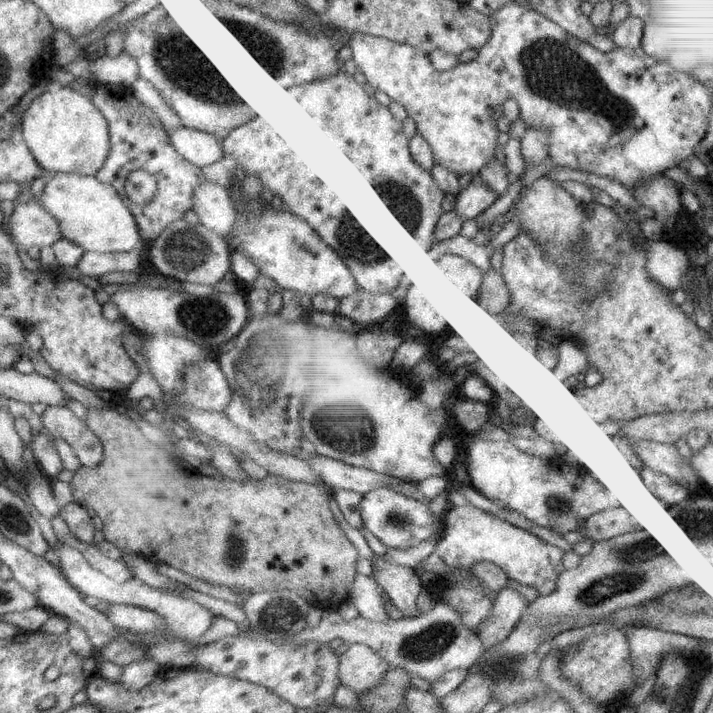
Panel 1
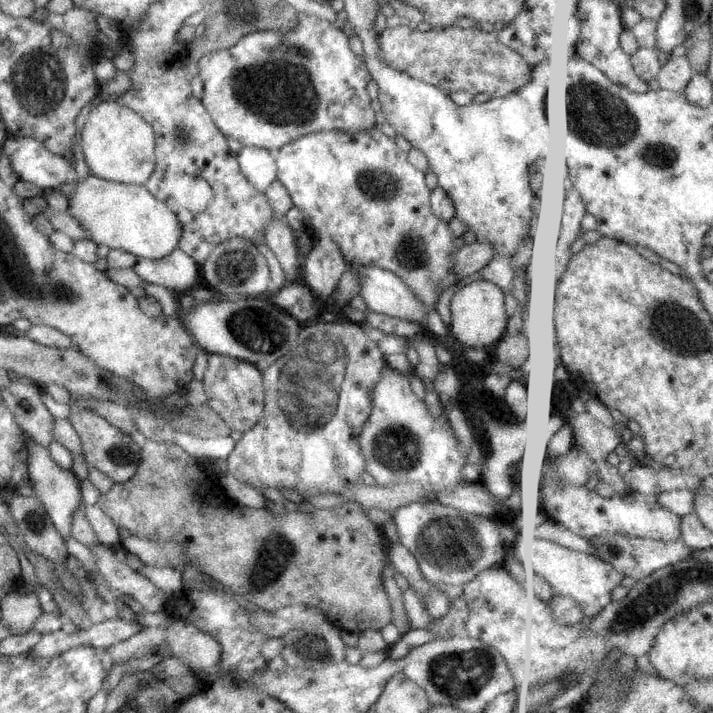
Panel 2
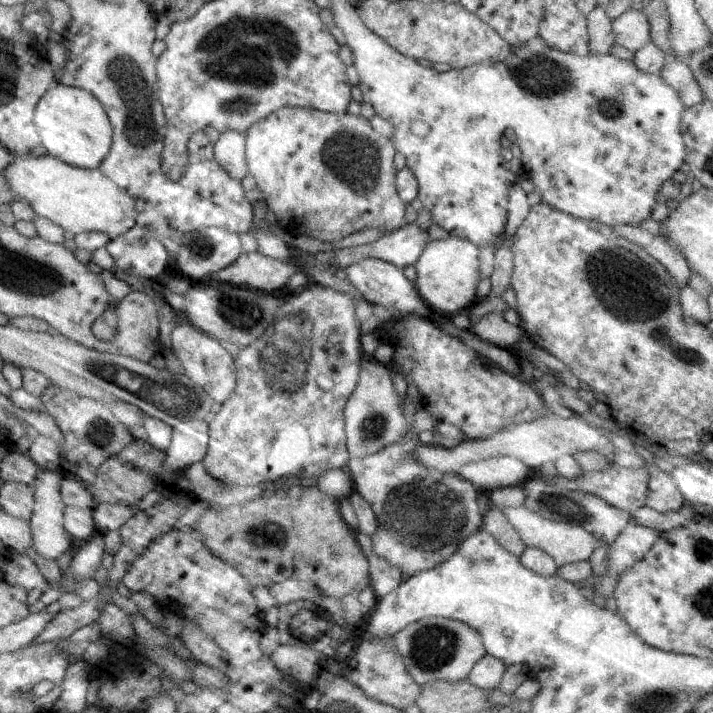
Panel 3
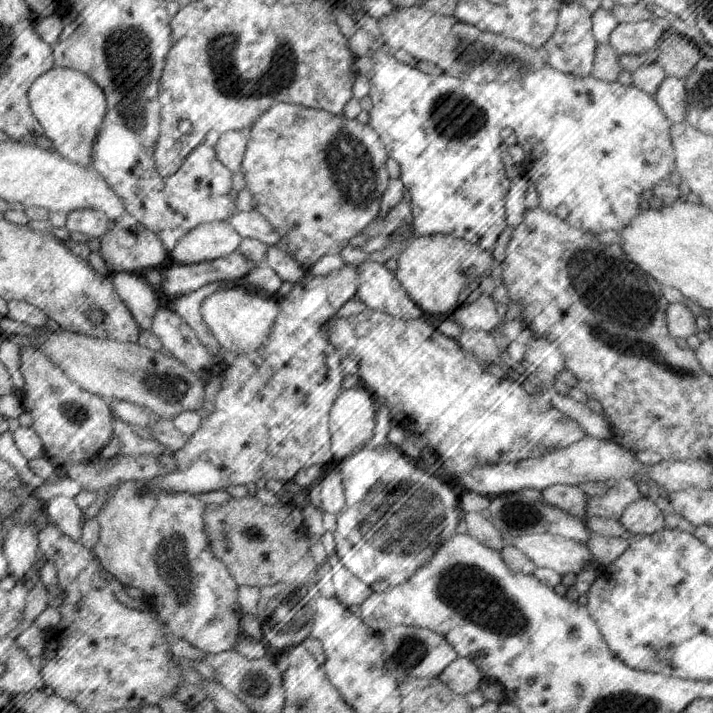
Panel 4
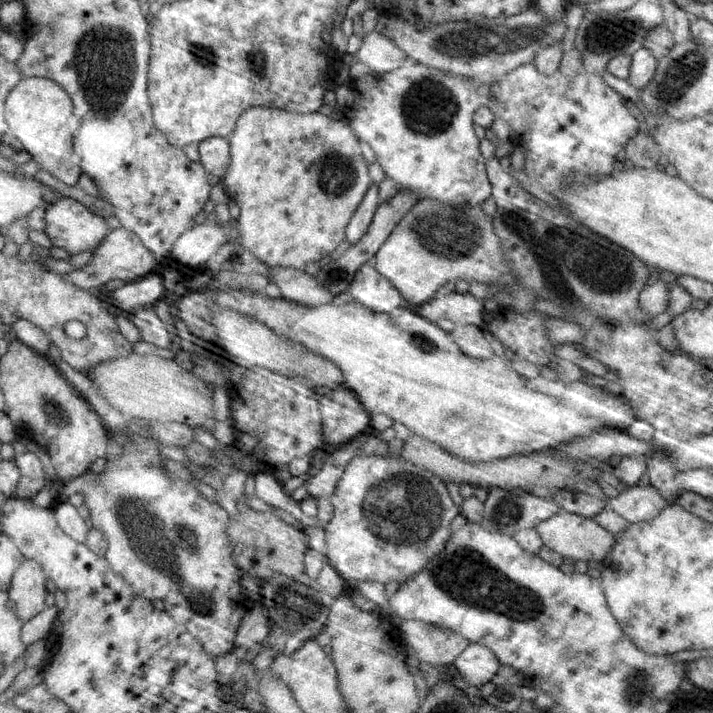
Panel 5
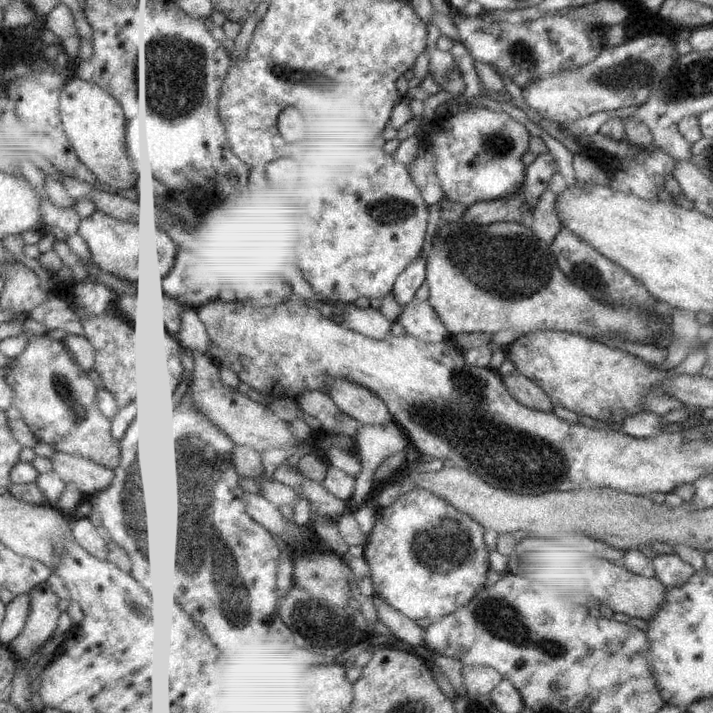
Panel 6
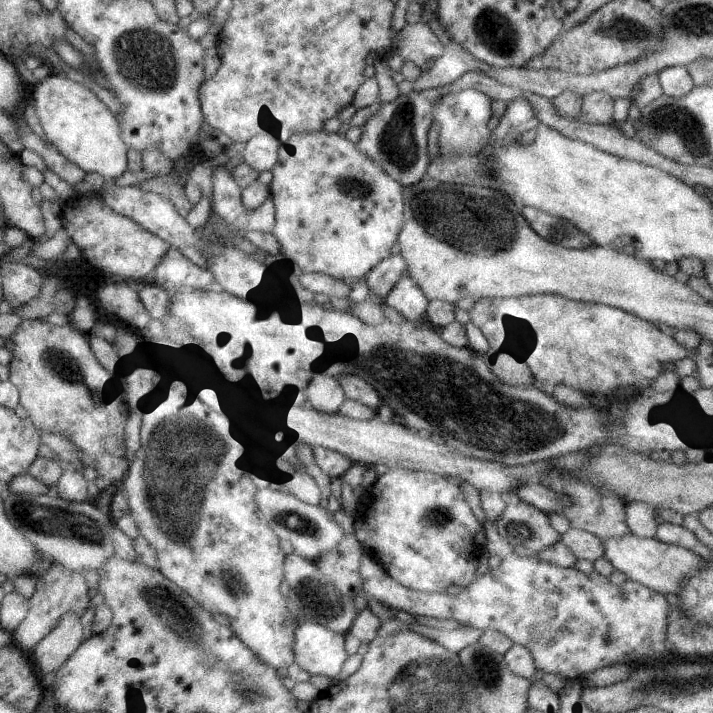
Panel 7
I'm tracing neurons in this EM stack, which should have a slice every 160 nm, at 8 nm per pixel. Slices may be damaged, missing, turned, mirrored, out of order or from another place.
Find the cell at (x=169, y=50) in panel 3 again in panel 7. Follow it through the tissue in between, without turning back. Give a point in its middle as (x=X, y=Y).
(x=293, y=53)

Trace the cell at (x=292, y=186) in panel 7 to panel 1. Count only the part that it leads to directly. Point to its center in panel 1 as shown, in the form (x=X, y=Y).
(x=352, y=149)

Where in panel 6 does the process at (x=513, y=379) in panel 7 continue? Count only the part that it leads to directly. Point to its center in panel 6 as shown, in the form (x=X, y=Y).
(x=527, y=391)

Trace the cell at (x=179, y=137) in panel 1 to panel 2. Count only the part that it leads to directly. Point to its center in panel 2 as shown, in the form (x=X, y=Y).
(x=259, y=166)

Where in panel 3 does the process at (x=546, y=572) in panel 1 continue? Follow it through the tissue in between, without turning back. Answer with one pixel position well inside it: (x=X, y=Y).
(x=569, y=544)

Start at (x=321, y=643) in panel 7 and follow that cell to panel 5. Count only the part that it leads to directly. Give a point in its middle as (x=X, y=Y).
(x=312, y=675)

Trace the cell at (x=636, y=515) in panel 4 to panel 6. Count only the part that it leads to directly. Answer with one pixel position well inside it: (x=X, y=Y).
(x=670, y=570)

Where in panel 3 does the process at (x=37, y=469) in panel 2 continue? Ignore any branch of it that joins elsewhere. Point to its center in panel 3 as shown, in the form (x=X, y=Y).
(x=50, y=538)

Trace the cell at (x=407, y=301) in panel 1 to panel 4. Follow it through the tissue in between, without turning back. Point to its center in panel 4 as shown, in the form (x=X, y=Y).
(x=434, y=269)

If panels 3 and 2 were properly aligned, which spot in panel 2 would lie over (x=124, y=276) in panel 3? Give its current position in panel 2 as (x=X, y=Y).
(x=156, y=297)

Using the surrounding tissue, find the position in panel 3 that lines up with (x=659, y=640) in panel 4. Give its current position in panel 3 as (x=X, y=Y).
(x=690, y=625)

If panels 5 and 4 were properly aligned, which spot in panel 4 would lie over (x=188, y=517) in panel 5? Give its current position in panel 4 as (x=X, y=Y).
(x=189, y=512)

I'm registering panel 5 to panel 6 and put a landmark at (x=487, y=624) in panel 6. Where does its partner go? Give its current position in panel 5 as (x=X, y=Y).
(x=457, y=586)

